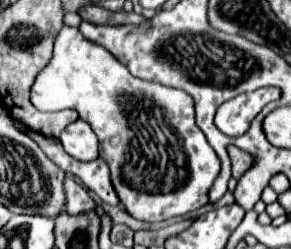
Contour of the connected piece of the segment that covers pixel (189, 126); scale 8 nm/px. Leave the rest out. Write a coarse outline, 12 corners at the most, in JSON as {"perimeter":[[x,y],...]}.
{"perimeter":[[59,31],[31,101],[75,109],[115,193],[157,223],[209,203],[219,157],[181,89]]}

